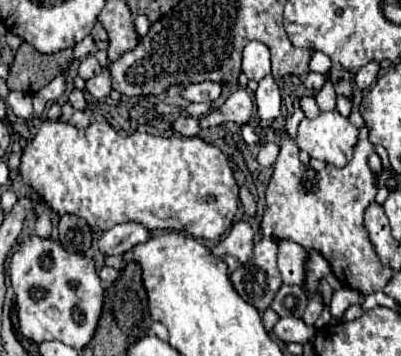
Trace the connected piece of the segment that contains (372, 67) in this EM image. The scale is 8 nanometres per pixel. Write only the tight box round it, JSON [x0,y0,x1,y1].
[355,62,381,90]

